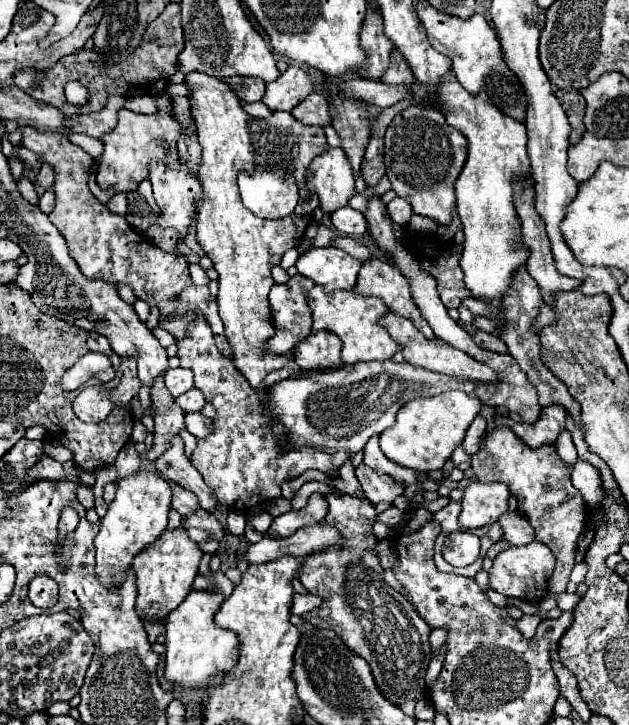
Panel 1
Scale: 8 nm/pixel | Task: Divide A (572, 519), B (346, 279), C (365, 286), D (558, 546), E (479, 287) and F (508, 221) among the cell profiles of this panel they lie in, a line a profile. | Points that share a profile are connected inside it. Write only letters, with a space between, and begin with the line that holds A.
A D
B
C
E F

